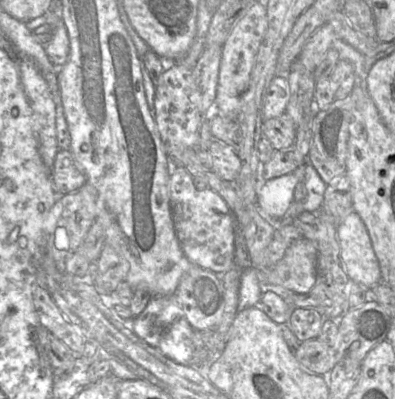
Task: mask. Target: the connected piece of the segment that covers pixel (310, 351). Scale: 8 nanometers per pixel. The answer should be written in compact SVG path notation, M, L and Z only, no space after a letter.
M317 338L300 343L294 356L312 373L327 376L337 364L332 348Z

